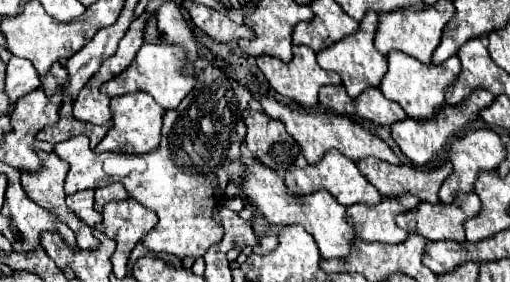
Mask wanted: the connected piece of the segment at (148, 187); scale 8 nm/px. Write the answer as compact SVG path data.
M208 65L206 69L196 73L196 85L190 91L190 95L186 95L186 99L176 109L170 109L164 113L162 139L160 139L158 151L136 155L136 157L134 155L126 155L126 157L120 155L122 165L112 167L114 163L108 163L108 173L106 173L104 163L106 163L106 159L112 161L116 157L114 153L106 155L106 153L92 151L88 147L88 139L84 135L68 139L66 143L58 143L54 147L54 153L70 165L70 171L66 175L66 185L64 185L66 195L74 195L76 191L84 191L84 189L106 187L110 183L122 183L130 191L130 197L140 201L144 207L154 209L154 213L160 219L158 225L148 235L142 237L142 245L148 251L172 253L180 259L188 257L188 255L202 257L224 235L222 227L212 219L212 213L222 203L226 185L232 179L238 181L244 173L244 167L238 165L238 157L240 157L240 143L244 141L244 135L246 135L246 127L242 123L242 111L248 107L250 99L252 99L252 95L246 87L242 87L238 81L226 77L218 67Z

